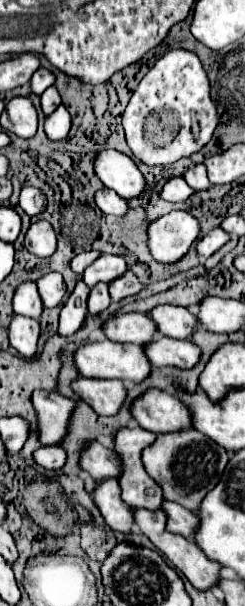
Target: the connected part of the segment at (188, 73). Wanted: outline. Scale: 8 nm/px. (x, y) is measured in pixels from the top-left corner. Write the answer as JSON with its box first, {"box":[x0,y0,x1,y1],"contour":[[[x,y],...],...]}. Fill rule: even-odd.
{"box":[122,49,218,165],"contour":[[[172,49],[156,61],[136,87],[122,117],[128,147],[146,165],[168,165],[198,153],[210,141],[218,121],[206,71],[198,55],[186,49]]]}

